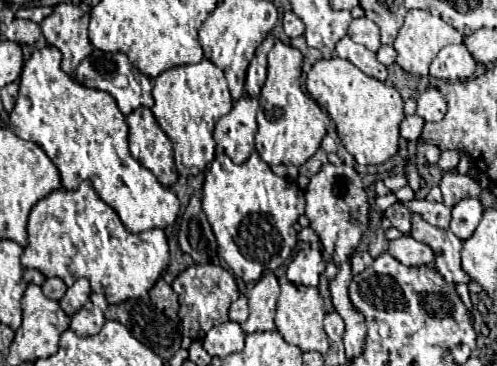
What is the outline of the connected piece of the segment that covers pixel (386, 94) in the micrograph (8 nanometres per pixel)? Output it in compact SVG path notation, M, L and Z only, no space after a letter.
M332 57L320 59L312 65L310 73L306 75L306 91L318 103L324 101L328 115L336 123L340 141L360 165L384 163L398 151L398 127L404 119L404 111L402 97L394 87L364 75L346 59Z

